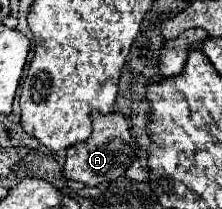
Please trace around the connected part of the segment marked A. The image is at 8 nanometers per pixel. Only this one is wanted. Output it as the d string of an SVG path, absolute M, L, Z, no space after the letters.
M91 114L93 120L93 132L85 142L77 142L67 150L67 162L63 168L63 174L71 180L79 180L85 186L97 186L101 182L109 182L119 178L137 158L137 140L129 132L129 124L123 114Z

